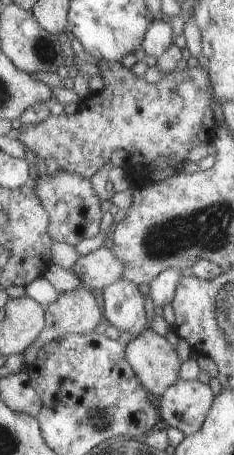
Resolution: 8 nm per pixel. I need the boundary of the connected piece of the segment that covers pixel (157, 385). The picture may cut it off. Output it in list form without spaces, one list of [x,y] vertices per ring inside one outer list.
[[[149,328],[124,346],[124,358],[152,397],[159,398],[178,379],[181,362],[175,348]]]

